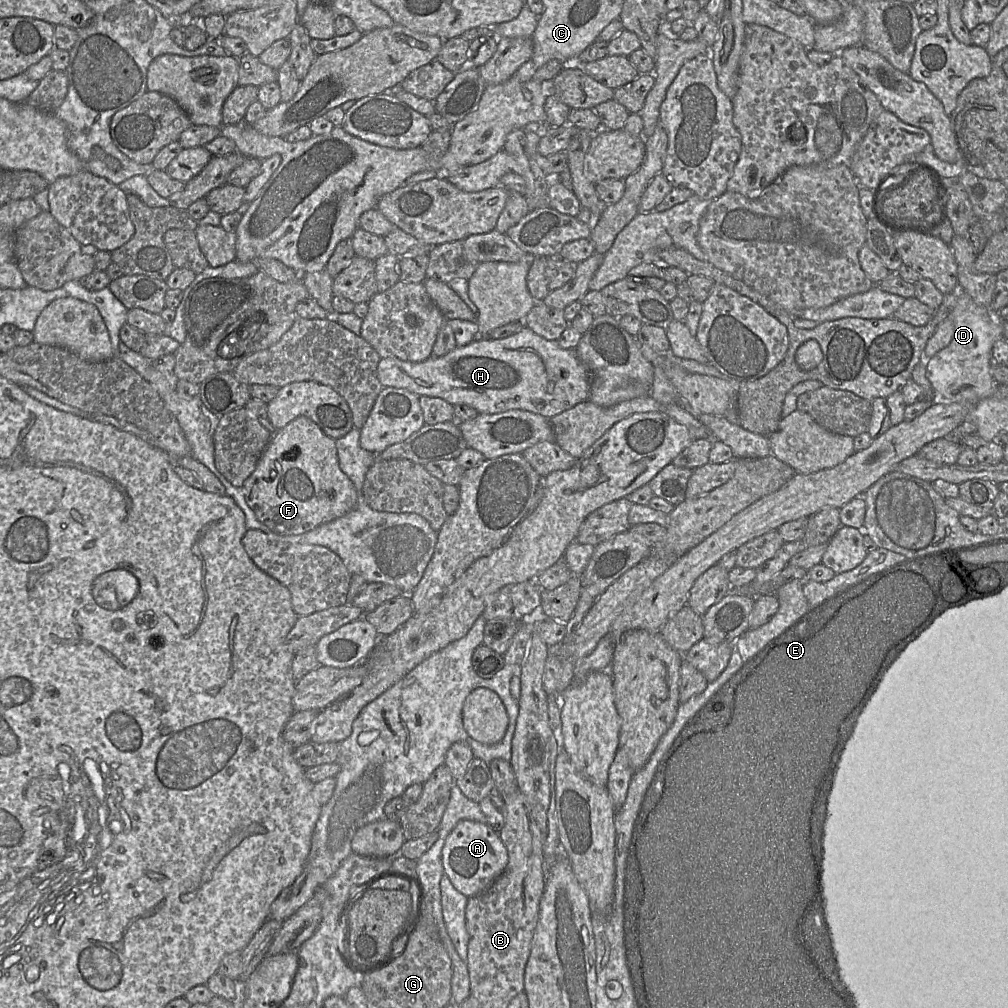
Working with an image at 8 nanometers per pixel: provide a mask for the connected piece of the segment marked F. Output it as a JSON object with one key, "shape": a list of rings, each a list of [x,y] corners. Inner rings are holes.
{"shape":[[[304,416],[277,430],[242,487],[258,521],[280,535],[302,534],[344,516],[355,508],[359,496],[339,467],[335,440]]]}

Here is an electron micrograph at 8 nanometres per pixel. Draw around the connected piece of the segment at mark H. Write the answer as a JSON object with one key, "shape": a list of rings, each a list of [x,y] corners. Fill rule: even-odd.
{"shape":[[[526,325],[518,333],[506,338],[476,339],[444,356],[430,356],[423,362],[403,361],[395,357],[381,358],[377,376],[383,387],[403,388],[418,396],[442,398],[452,405],[468,405],[479,414],[520,409],[551,418],[587,401],[590,390],[588,370],[577,357],[575,349],[563,349],[557,340],[547,340]]]}

